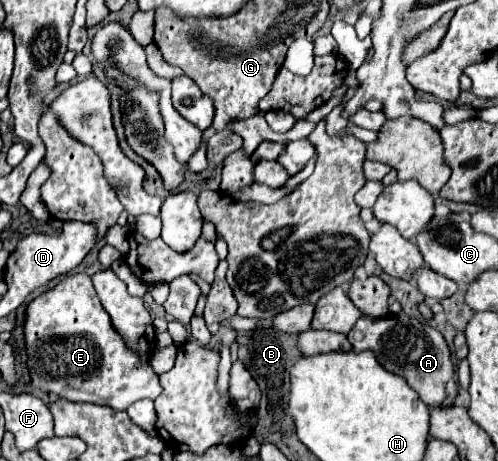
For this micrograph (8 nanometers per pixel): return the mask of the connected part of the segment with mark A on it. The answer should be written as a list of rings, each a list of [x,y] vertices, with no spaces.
[[[400,314],[374,320],[362,316],[358,324],[350,330],[348,340],[354,346],[354,352],[370,350],[374,354],[380,354],[376,356],[378,364],[384,366],[388,372],[402,376],[410,384],[410,388],[414,388],[420,394],[422,402],[430,408],[446,408],[454,404],[460,390],[456,364],[452,362],[450,348],[444,336],[422,318]]]

